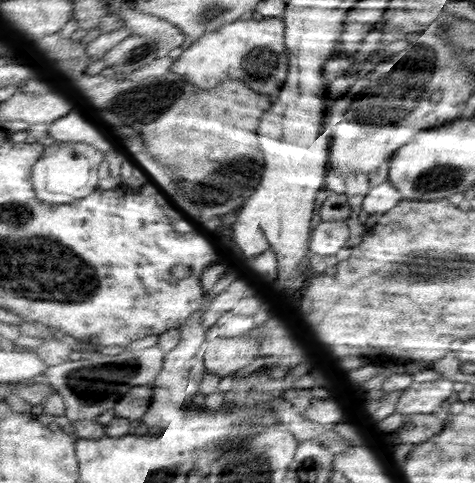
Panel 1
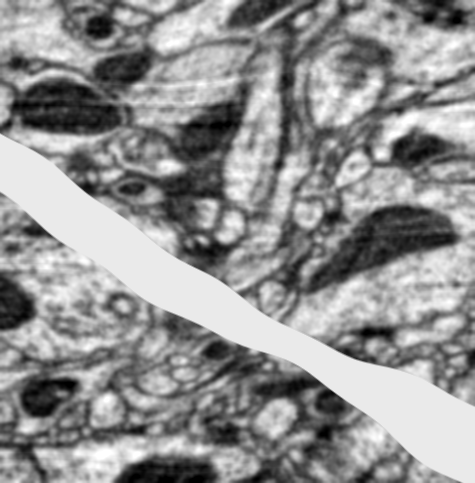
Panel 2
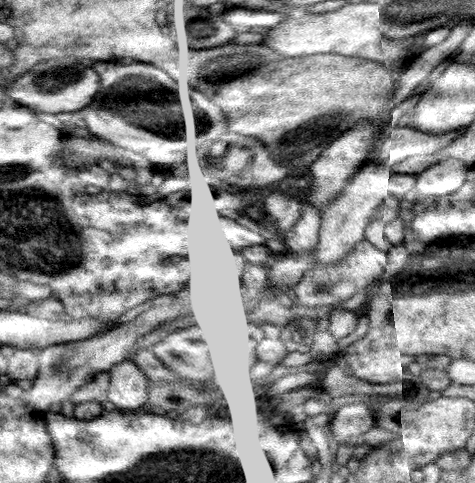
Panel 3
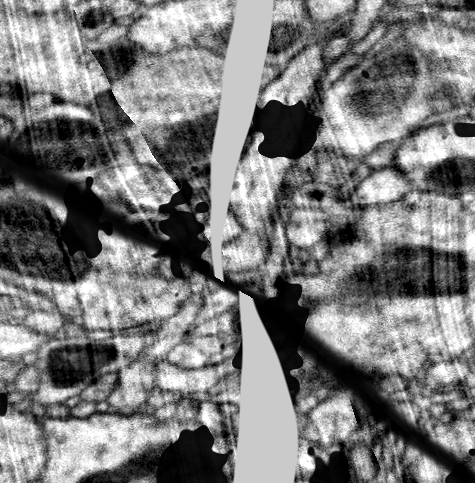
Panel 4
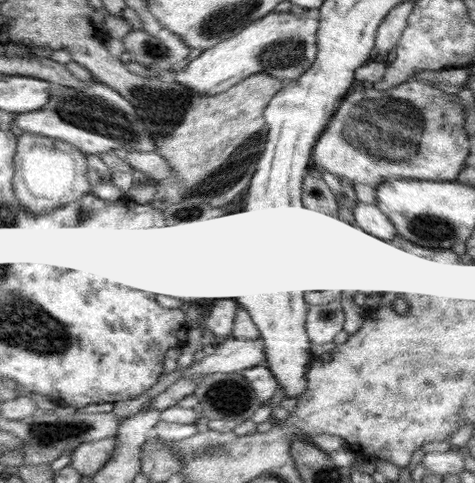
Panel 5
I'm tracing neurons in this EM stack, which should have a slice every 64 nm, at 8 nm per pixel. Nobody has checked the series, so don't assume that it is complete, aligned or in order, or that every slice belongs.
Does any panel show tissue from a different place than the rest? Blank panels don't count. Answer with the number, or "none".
none

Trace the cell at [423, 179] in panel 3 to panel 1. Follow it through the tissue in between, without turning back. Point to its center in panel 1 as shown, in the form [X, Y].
[381, 199]

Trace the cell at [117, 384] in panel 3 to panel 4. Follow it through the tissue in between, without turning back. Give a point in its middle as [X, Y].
[136, 383]

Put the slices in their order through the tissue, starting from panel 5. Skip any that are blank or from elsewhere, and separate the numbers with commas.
5, 1, 4, 2, 3

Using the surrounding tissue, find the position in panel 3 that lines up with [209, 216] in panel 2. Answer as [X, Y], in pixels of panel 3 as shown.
[287, 223]

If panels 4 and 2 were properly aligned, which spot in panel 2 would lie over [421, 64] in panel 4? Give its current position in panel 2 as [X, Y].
[393, 55]

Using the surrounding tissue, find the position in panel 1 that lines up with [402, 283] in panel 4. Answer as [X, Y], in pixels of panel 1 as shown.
[419, 274]

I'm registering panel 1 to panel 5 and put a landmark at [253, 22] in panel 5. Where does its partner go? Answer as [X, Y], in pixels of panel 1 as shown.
[230, 25]

